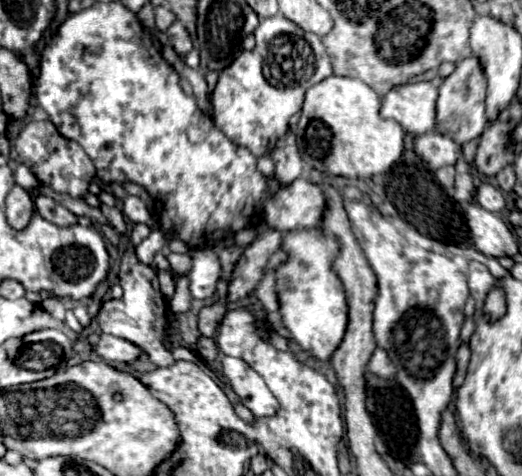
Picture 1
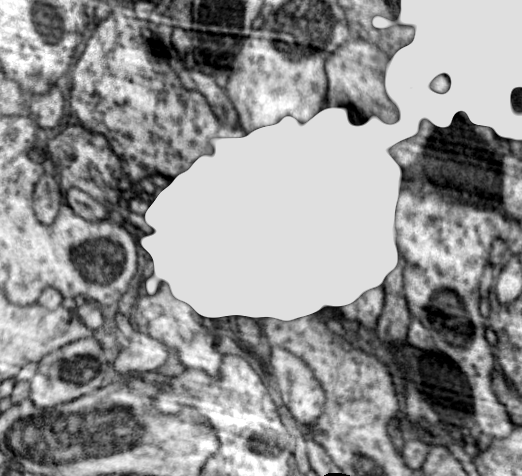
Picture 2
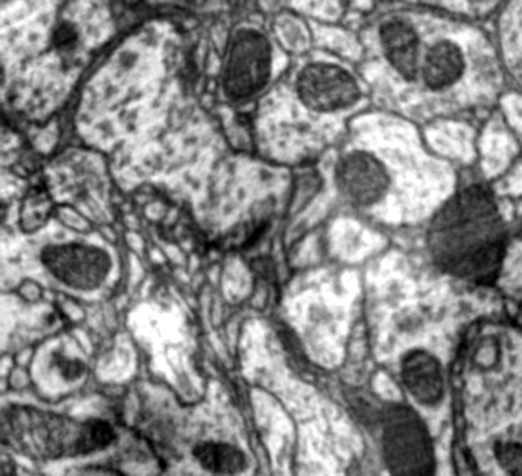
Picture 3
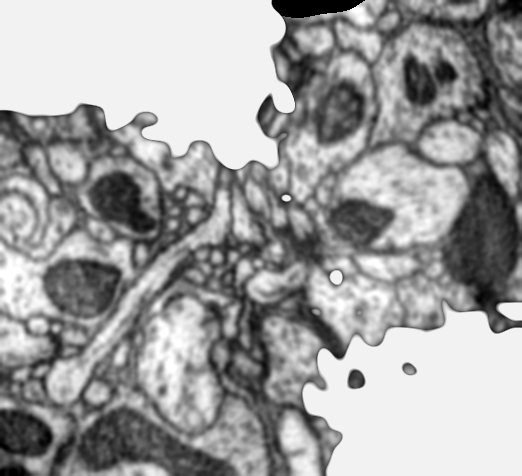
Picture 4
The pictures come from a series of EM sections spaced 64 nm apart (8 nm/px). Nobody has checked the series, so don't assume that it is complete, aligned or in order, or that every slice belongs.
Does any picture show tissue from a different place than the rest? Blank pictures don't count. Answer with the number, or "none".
none

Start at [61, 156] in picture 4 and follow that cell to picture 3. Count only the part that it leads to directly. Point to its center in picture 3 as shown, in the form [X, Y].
[44, 137]

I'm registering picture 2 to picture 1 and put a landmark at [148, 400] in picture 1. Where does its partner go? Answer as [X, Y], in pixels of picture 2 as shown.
[194, 406]

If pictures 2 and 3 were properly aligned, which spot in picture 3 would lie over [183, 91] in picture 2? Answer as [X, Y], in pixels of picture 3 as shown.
[203, 110]

